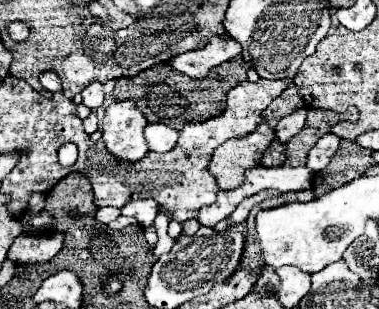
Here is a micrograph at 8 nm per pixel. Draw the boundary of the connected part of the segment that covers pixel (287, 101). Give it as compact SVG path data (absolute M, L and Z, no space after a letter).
M292 82L264 112L262 112L262 118L264 120L280 120L288 114L292 114L296 108L302 108L304 106L304 100L298 92L298 86Z

